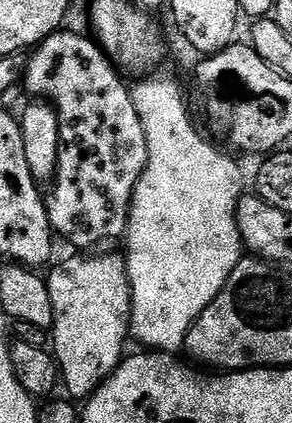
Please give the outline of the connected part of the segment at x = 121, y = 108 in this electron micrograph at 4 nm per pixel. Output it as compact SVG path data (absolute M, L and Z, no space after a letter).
M56 31L51 33L44 41L40 41L34 46L33 52L27 57L27 68L21 78L22 84L27 84L27 89L32 93L32 98L46 99L55 106L59 116L59 126L61 127L62 146L59 150L59 166L55 172L53 188L55 188L55 197L46 198L47 214L51 220L51 228L56 234L59 233L72 245L75 251L91 251L94 245L103 245L106 241L115 241L124 236L127 226L131 219L131 200L135 194L137 183L141 179L143 170L147 168L147 140L145 139L145 127L141 127L141 119L137 115L137 107L133 107L131 98L131 89L122 81L120 70L107 60L107 54L99 48L98 44L90 36L82 37L79 33L63 33Z

